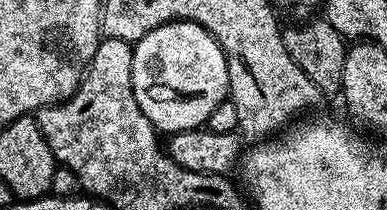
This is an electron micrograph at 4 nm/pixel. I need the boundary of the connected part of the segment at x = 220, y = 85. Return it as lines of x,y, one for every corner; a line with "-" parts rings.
174,20
172,24
162,24
157,26
157,30
134,41
133,94
145,118
149,118
149,122
155,125
160,133
184,132
206,125
213,110
229,96
227,59
223,57
219,43
200,24
194,24
191,20

